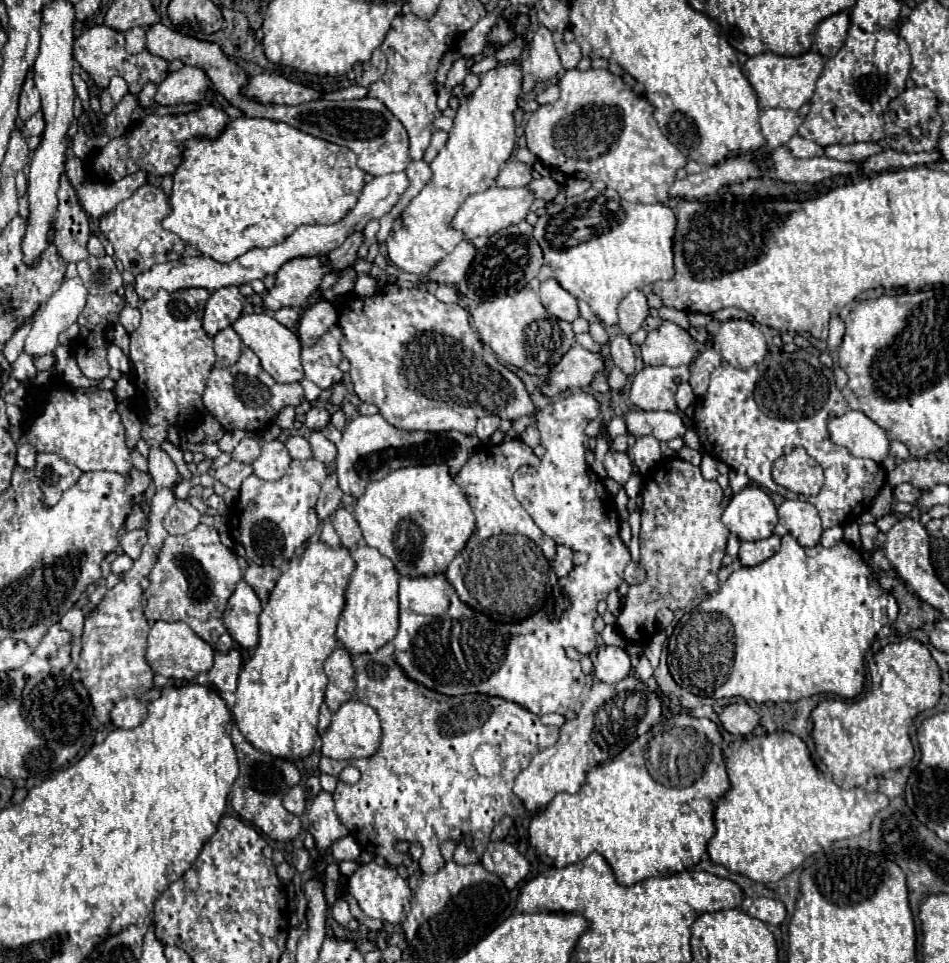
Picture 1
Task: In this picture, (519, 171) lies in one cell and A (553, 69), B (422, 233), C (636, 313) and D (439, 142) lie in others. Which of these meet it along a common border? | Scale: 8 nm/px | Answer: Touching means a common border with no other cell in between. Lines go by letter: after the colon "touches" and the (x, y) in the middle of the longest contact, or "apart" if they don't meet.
A: apart
B: touches (501, 169)
C: apart
D: apart

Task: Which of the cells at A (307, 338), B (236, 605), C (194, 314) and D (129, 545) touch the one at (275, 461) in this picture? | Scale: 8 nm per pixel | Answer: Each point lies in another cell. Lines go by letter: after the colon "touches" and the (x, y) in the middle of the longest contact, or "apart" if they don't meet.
A: apart
B: apart
C: apart
D: apart

